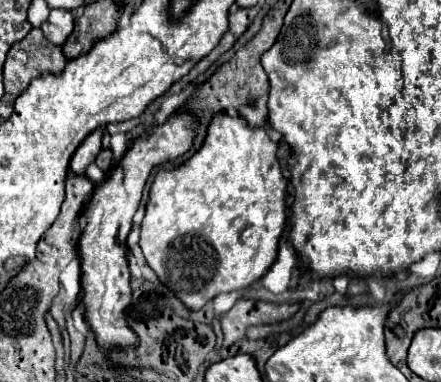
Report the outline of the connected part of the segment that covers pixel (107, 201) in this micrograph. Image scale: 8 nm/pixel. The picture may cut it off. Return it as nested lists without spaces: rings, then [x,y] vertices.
[[[189,114],[169,116],[165,124],[159,124],[151,130],[149,138],[139,138],[125,152],[121,162],[111,170],[101,190],[97,190],[89,202],[87,226],[79,236],[79,260],[81,260],[81,284],[83,284],[83,302],[85,302],[85,320],[97,336],[99,346],[135,346],[137,336],[129,330],[125,322],[125,310],[131,302],[131,284],[129,268],[125,258],[127,234],[131,230],[131,218],[137,212],[141,202],[143,186],[149,178],[149,170],[161,162],[175,160],[185,154],[193,142],[195,124]]]

